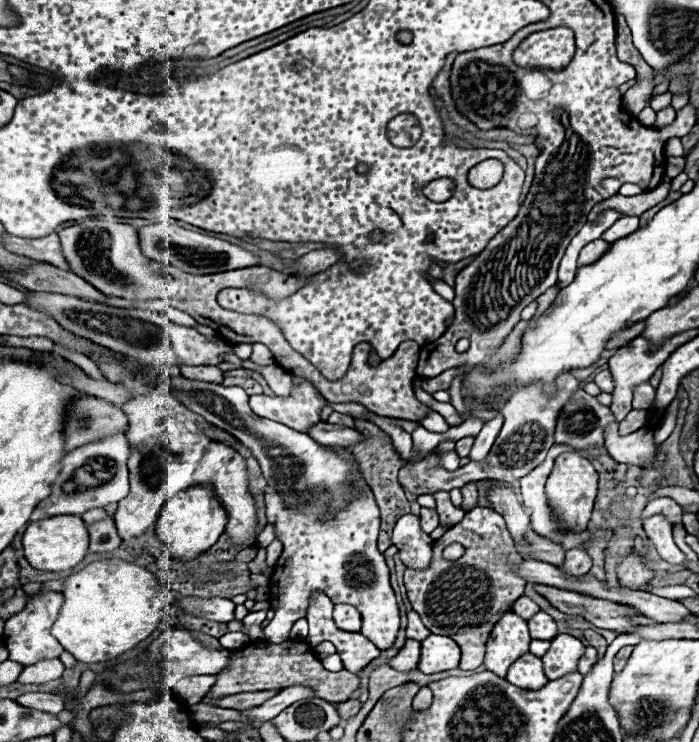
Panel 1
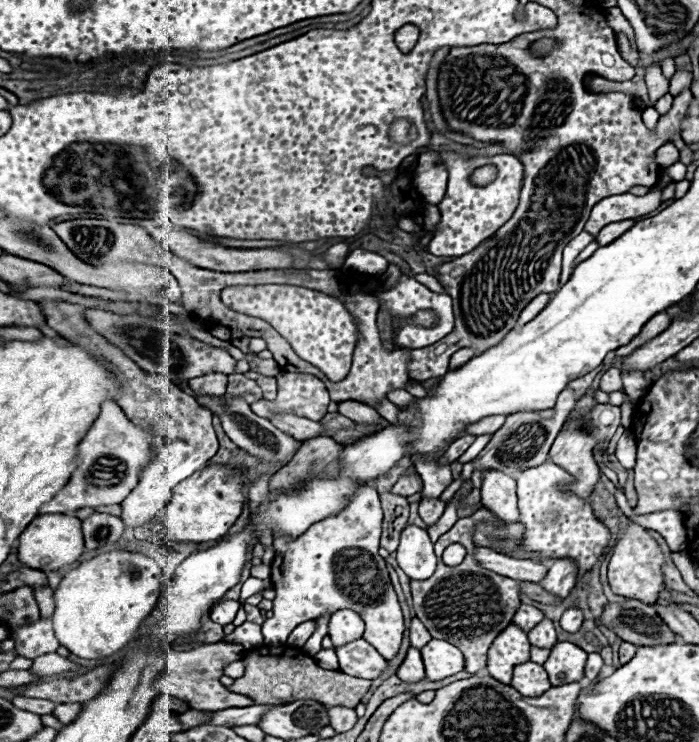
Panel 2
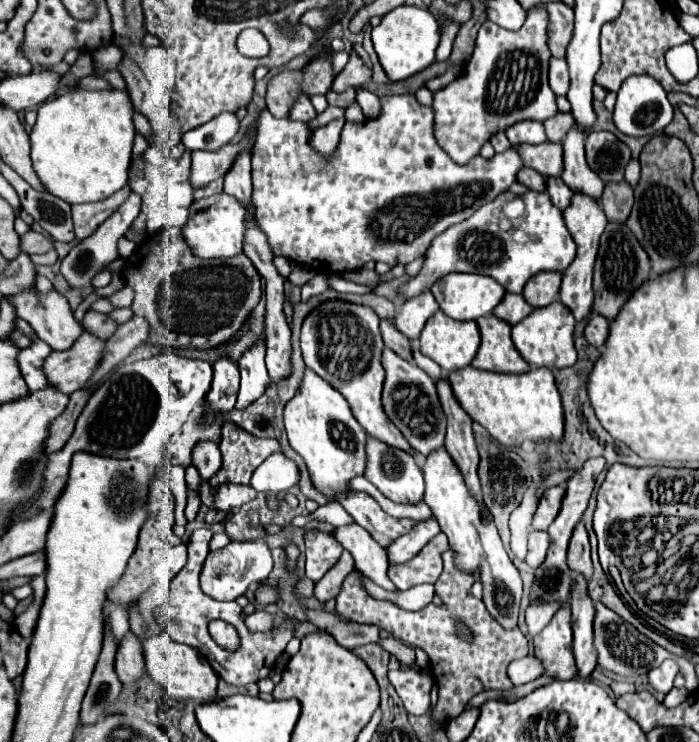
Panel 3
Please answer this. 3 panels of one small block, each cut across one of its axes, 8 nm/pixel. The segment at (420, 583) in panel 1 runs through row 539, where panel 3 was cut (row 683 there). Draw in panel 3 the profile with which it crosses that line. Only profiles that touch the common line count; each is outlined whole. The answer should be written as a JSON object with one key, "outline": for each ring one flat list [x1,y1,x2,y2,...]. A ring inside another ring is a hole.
{"outline":[[446,550,442,554,444,558,444,572,436,580,436,594,442,598,444,606,428,604,422,610,416,612,405,611,395,604,376,600,364,592,362,584,363,574,354,569,342,582,340,594,336,596,336,614,360,624,374,624,394,638,402,640,404,644,410,644,414,648,422,648,430,656,432,672,440,684,440,696,438,704,434,706,434,718,438,722,446,722,450,718,456,718,462,714,466,704,472,696,484,690,510,690,512,682,506,676,506,668,512,660,524,658,528,654,528,640,520,632,520,628,506,630,500,622,496,622,490,612,486,610,484,602,474,598,468,588,472,586,474,576,468,576,468,572,460,572,460,568,454,566,452,550],[460,618,468,624,468,628,474,634,474,642,462,642,454,634,454,620]]}

